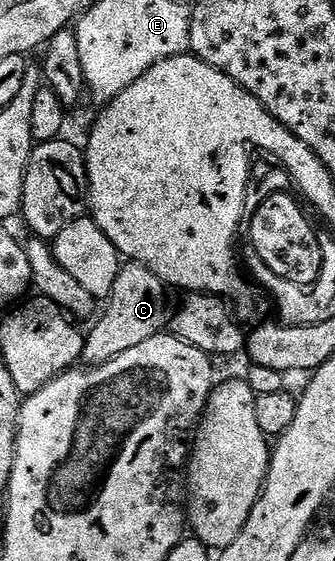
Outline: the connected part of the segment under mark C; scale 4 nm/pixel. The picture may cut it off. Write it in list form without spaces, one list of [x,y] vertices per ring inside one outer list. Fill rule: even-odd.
[[[126,262],[115,277],[115,285],[104,304],[105,316],[98,321],[97,327],[87,331],[83,359],[89,367],[98,367],[143,341],[162,334],[169,323],[169,295],[167,285],[151,269],[142,263]]]

